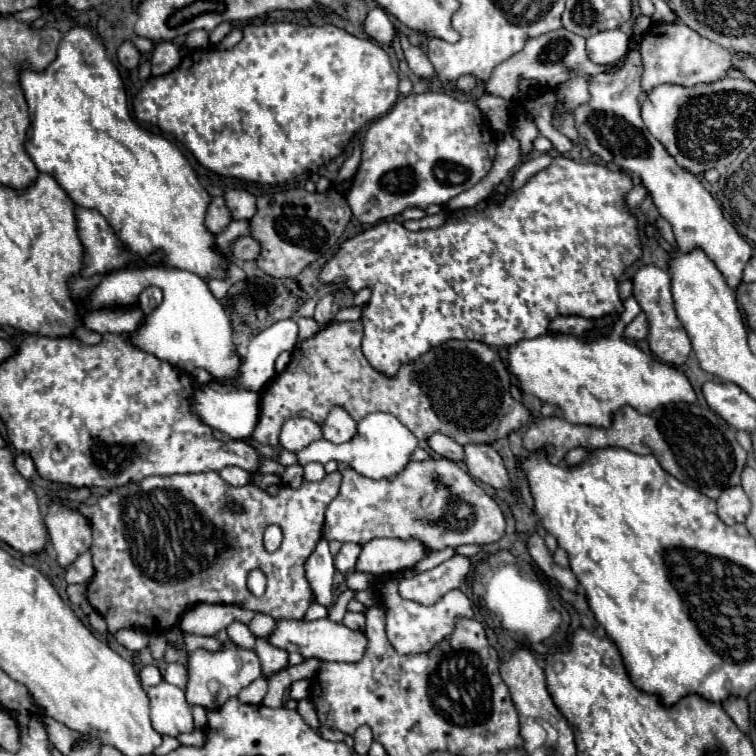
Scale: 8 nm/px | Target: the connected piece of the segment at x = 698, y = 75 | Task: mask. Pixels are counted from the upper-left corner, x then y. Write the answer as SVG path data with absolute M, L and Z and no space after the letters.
M652 24L648 32L642 36L640 46L642 62L644 62L644 74L642 74L642 90L650 92L654 86L664 82L684 84L692 86L698 82L714 82L728 74L732 68L732 54L718 46L716 42L710 42L708 38L702 38L694 30L690 30L686 24Z

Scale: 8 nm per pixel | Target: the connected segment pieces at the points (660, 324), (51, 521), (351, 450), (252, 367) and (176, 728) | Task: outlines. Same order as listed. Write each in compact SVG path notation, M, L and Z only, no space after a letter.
M640 268L636 272L636 276L632 278L634 282L634 298L638 300L638 304L642 306L642 310L646 312L648 320L650 320L650 350L666 364L672 366L680 366L686 362L688 354L692 352L690 346L690 338L684 332L684 326L680 324L676 310L674 310L674 298L672 298L672 278L668 270L662 268Z
M50 500L44 516L50 544L58 554L60 568L72 564L82 552L92 544L92 526L76 508L64 504L62 500Z
M374 412L358 422L358 432L350 442L332 444L328 440L316 440L308 448L298 451L298 464L302 466L306 466L308 462L326 464L330 460L336 460L348 464L366 478L394 480L410 462L410 456L416 450L416 446L418 446L418 438L412 436L412 432L396 416L388 412Z
M280 320L252 338L248 354L242 360L240 376L226 380L228 386L246 386L248 390L260 392L268 386L268 380L276 376L274 360L280 352L292 350L298 344L298 326L294 320Z
M162 680L158 686L148 690L152 708L152 726L160 734L178 736L194 732L192 706L186 702L184 690Z

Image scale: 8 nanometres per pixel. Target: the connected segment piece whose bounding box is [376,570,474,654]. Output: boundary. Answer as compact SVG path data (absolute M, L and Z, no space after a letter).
M402 570L398 578L392 578L392 576L390 578L382 578L376 584L378 600L386 608L386 634L388 634L388 640L396 648L396 652L400 652L400 654L424 654L424 652L430 652L440 642L450 638L458 618L474 618L472 602L462 590L450 590L434 606L422 606L422 604L416 604L416 602L400 598L400 594L398 594L400 580L412 578L412 576L416 576L416 572Z

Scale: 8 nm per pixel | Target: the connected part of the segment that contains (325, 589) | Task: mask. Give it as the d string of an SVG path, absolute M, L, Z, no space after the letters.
M322 538L314 552L308 556L304 564L306 580L314 592L314 600L322 606L330 606L334 602L332 596L332 578L334 578L334 558L328 550L328 542Z

